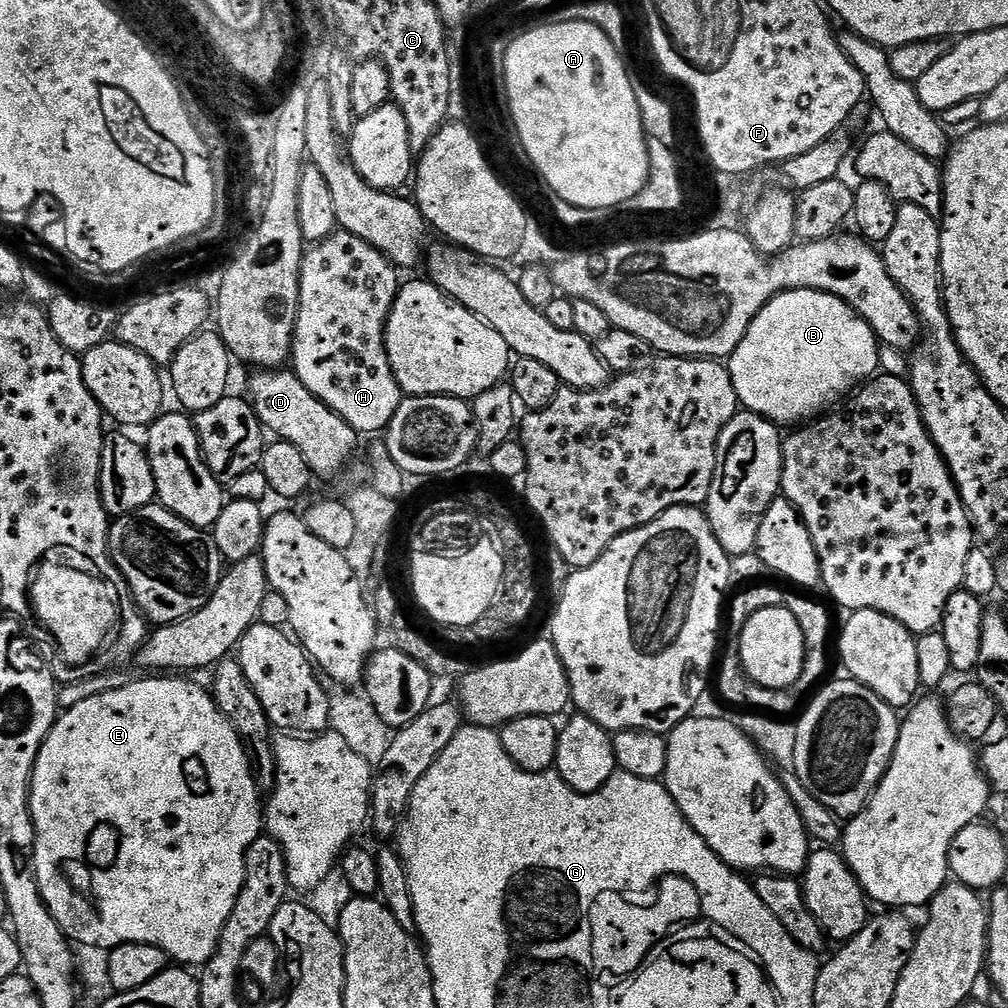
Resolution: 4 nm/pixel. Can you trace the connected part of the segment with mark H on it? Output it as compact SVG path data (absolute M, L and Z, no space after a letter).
M337 230L331 236L327 236L325 240L320 241L319 244L309 247L304 253L304 261L300 267L300 305L296 315L296 329L292 335L291 371L295 372L302 382L302 386L306 386L306 390L310 390L310 394L314 394L322 402L326 402L326 406L330 406L330 410L334 410L342 419L350 422L350 426L357 434L364 434L364 432L383 433L394 418L402 399L400 387L394 378L394 370L390 366L390 358L386 354L386 342L384 341L388 315L394 306L396 296L400 293L402 283L401 277L398 278L396 275L398 275L398 269L391 260L386 259L378 250L374 250L374 246L362 242L362 238L343 230Z

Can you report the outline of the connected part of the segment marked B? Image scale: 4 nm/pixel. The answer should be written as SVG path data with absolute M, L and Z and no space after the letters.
M790 288L772 297L754 322L750 322L746 338L727 357L726 367L732 375L737 401L747 411L757 412L777 426L800 426L839 405L865 381L875 377L880 367L880 347L872 327L844 300L829 292Z

